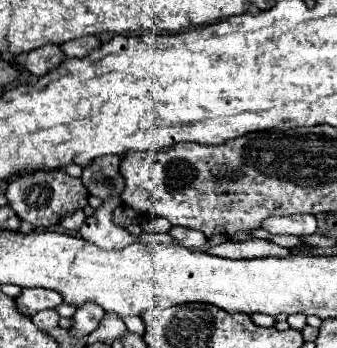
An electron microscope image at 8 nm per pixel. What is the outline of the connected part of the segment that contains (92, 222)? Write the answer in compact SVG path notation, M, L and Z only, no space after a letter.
M119 197L109 198L109 202L103 202L93 216L89 216L83 226L79 228L79 236L87 238L87 242L97 244L99 248L113 250L113 248L125 248L135 242L135 236L131 236L125 228L113 224L113 211L121 205Z

